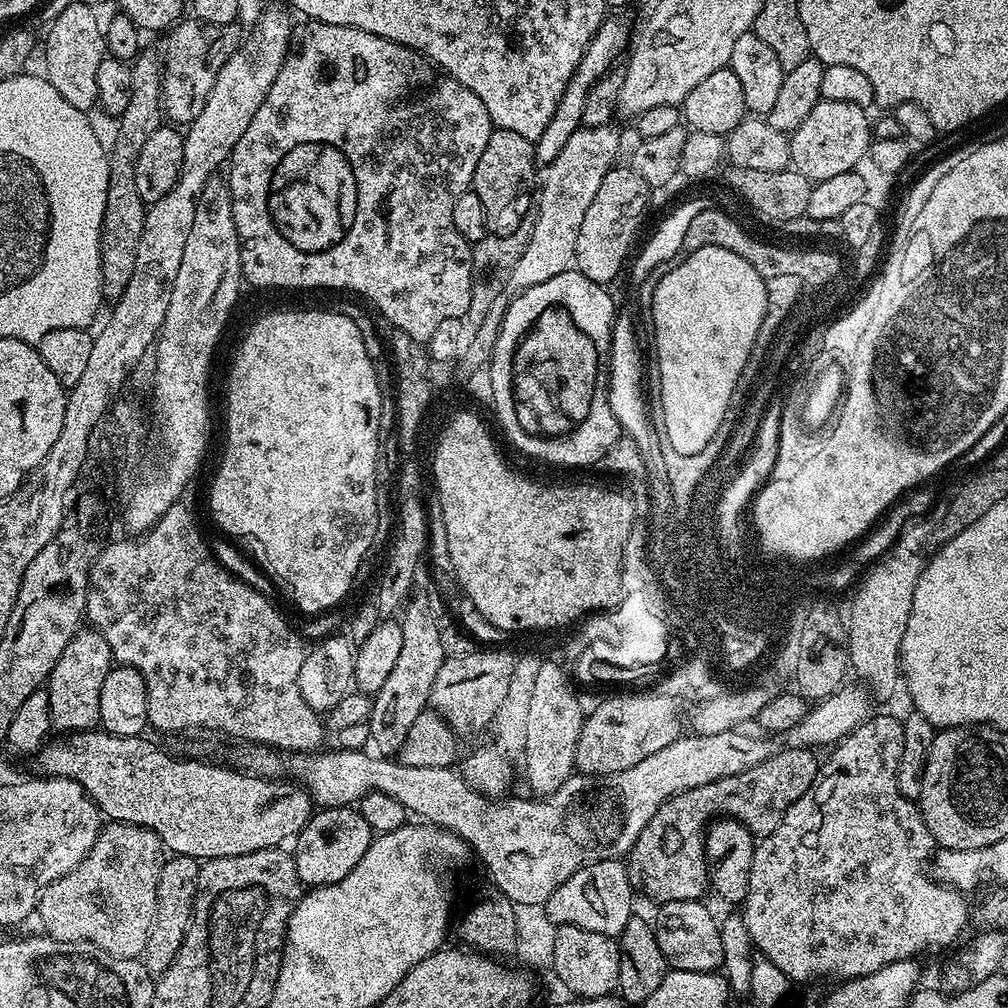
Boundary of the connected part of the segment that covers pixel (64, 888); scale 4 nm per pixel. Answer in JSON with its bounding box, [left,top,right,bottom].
[38,822,166,960]

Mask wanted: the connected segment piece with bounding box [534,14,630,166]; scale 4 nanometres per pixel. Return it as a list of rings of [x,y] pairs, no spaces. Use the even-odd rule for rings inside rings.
[[[612,14],[605,18],[592,41],[589,42],[588,48],[582,54],[562,98],[558,102],[558,110],[554,110],[554,118],[550,118],[550,126],[542,130],[542,134],[536,139],[536,159],[541,165],[546,166],[558,158],[558,153],[562,151],[562,146],[566,146],[566,141],[570,134],[574,134],[576,129],[581,127],[580,119],[582,118],[582,102],[586,102],[586,94],[598,78],[602,78],[613,67],[612,60],[616,60],[625,55],[626,49],[630,44],[630,32],[628,36],[628,24],[624,20],[619,20],[619,15]]]

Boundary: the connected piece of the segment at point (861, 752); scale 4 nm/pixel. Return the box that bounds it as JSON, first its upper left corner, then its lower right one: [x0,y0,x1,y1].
[742,715,970,982]

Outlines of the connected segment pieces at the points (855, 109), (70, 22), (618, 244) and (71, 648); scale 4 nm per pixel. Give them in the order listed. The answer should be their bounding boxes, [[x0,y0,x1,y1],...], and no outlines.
[[788,100,874,182],[43,2,106,114],[575,166,650,285],[46,626,113,734]]

